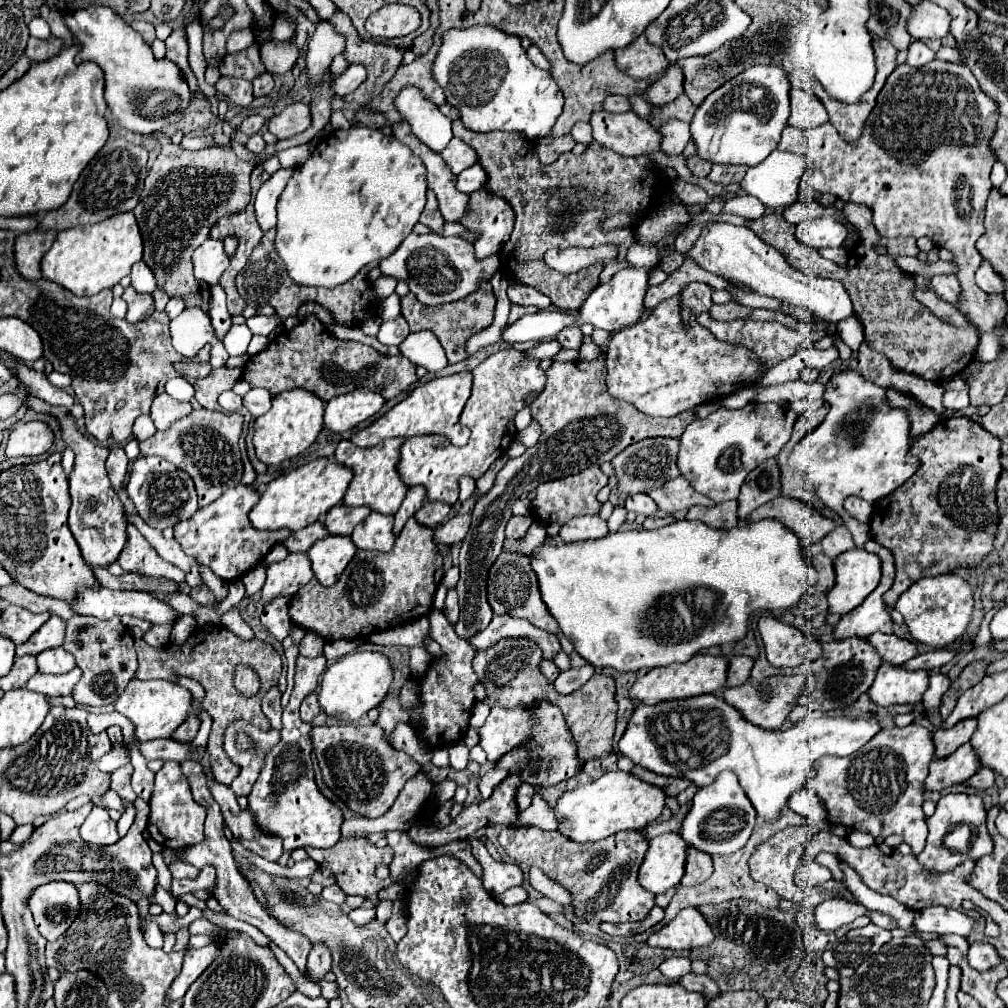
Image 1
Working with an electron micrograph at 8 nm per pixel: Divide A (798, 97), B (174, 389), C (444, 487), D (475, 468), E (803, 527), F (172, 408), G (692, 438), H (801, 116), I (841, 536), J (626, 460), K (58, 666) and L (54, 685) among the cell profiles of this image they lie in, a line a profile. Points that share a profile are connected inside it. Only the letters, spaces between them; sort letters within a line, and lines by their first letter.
A H
B
C D
E
F
G
I
J
K
L

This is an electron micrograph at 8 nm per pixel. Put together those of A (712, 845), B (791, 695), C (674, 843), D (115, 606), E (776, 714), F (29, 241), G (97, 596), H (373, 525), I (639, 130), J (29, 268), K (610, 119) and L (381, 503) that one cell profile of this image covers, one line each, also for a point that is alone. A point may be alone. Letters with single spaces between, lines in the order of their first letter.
A
B E
C
D G
F J
H
I K
L

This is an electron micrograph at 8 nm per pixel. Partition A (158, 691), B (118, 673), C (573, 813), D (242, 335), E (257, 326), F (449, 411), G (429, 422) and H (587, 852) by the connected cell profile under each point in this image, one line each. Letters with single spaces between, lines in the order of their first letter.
A
B
C
D
E
F G
H

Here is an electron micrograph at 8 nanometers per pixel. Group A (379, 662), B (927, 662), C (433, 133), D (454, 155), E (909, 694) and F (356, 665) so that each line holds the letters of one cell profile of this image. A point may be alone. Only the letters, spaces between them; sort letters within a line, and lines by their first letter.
A F
B
C
D
E

